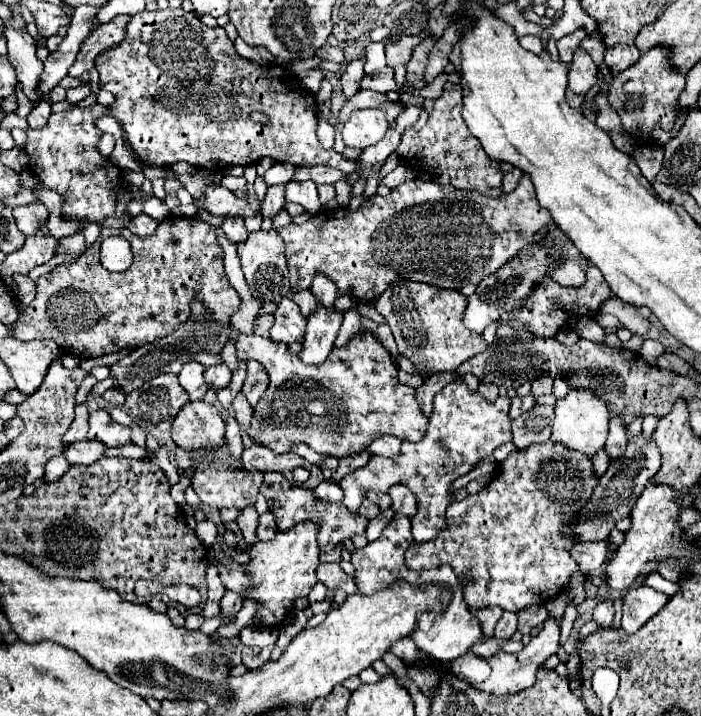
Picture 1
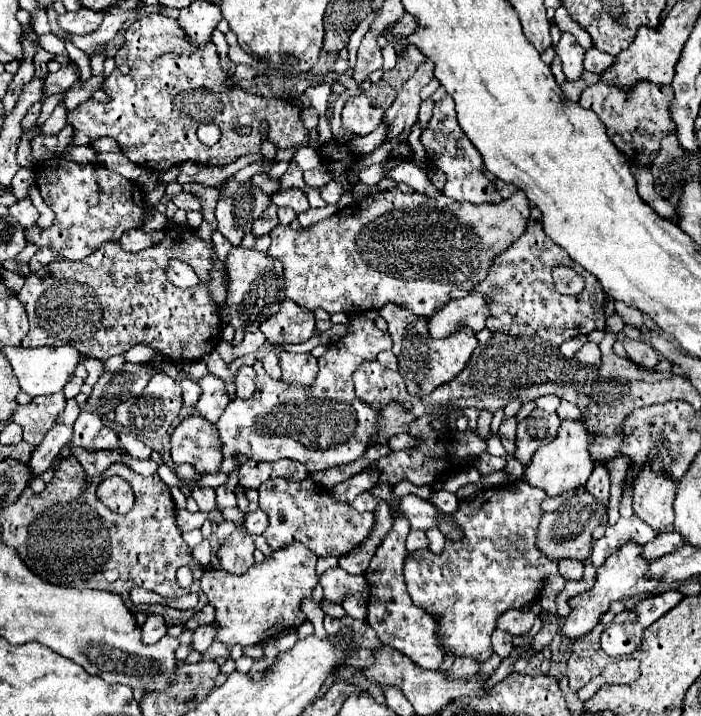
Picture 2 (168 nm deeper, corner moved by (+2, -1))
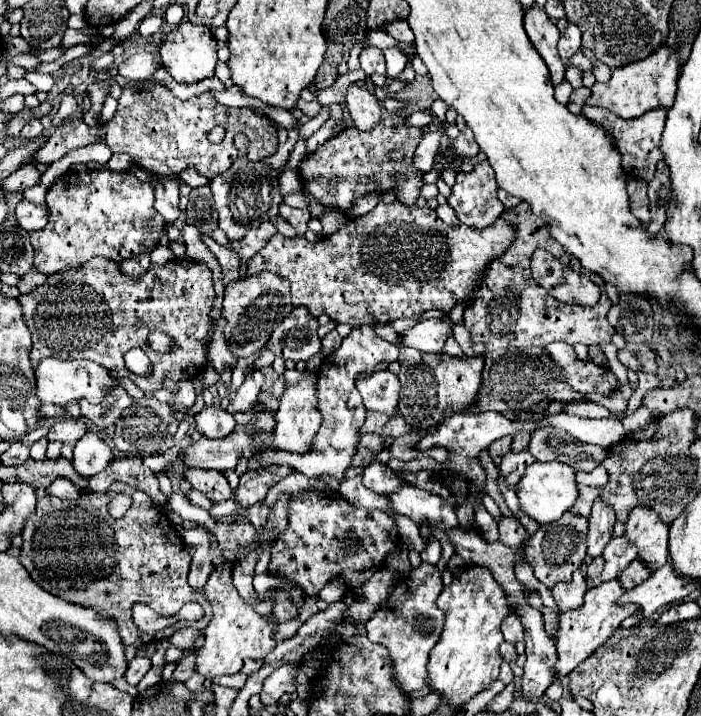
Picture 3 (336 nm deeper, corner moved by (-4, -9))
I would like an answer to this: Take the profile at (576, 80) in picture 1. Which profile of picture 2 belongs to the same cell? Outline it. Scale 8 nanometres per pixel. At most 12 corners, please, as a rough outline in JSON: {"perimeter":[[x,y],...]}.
{"perimeter":[[563,33],[555,51],[567,81],[581,79],[585,49]]}

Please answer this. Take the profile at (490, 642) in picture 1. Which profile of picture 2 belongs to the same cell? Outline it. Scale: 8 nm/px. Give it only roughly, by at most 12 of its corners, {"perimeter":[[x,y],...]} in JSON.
{"perimeter":[[457,657],[447,671],[451,677],[477,673],[481,663],[471,657]]}

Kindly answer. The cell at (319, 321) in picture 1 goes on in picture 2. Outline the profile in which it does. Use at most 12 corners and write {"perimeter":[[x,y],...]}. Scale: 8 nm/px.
{"perimeter":[[281,353],[281,377],[313,385],[319,365],[311,353]]}

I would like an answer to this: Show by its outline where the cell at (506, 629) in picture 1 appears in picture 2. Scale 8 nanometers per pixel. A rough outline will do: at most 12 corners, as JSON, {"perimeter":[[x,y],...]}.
{"perimeter":[[495,629],[493,651],[501,659],[513,649],[513,635]]}

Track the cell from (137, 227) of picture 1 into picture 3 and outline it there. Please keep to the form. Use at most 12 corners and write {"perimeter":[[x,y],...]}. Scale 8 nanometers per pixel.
{"perimeter":[[149,255],[121,263],[121,273],[139,277],[151,267]]}

